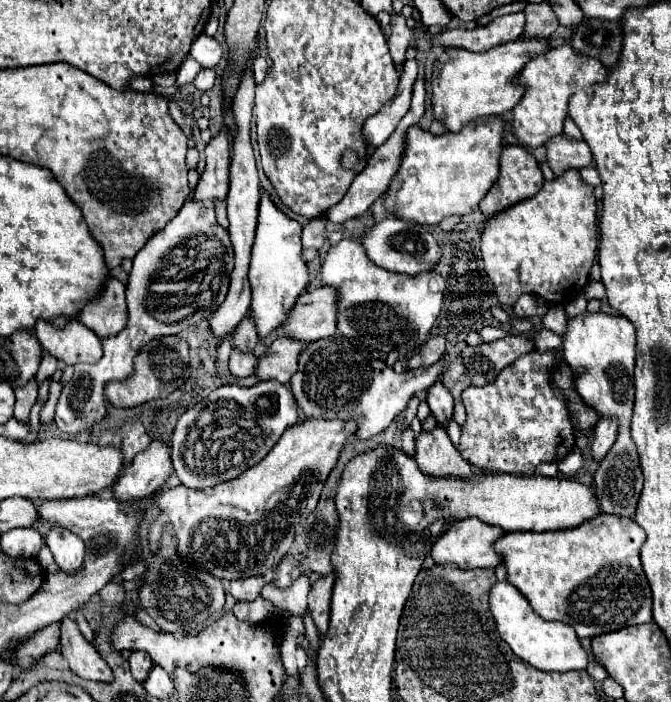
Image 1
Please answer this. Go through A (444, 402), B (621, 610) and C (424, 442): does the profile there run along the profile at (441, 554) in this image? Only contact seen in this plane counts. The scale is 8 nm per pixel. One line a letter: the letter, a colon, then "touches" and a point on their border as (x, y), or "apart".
A: apart
B: touches (495, 549)
C: apart

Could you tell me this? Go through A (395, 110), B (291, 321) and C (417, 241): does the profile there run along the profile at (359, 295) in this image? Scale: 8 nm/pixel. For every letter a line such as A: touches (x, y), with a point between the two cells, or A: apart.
A: apart
B: touches (335, 307)
C: touches (388, 270)

